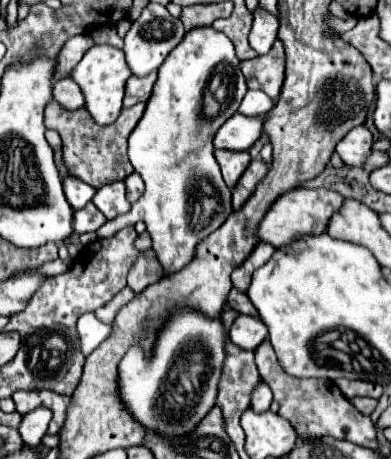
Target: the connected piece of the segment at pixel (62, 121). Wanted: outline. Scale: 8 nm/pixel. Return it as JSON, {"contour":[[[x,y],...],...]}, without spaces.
{"contour":[[[49,102],[45,108],[45,126],[59,132],[63,140],[63,160],[67,170],[93,188],[99,188],[103,186],[103,182],[125,180],[133,172],[133,166],[127,158],[127,138],[141,120],[143,110],[143,102],[135,104],[133,108],[123,108],[121,116],[113,124],[97,126],[85,108],[77,112],[67,112],[57,102]]]}

